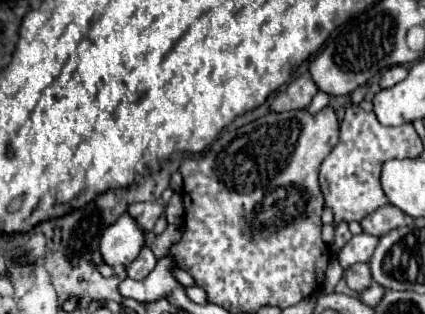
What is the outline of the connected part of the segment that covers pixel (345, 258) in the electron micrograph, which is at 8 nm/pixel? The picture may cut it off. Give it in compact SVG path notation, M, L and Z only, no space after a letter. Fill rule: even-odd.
M368 233L354 235L337 255L342 269L348 269L350 265L354 265L358 261L368 261L372 257L376 245L378 245L378 237L374 237L374 235L368 235Z

